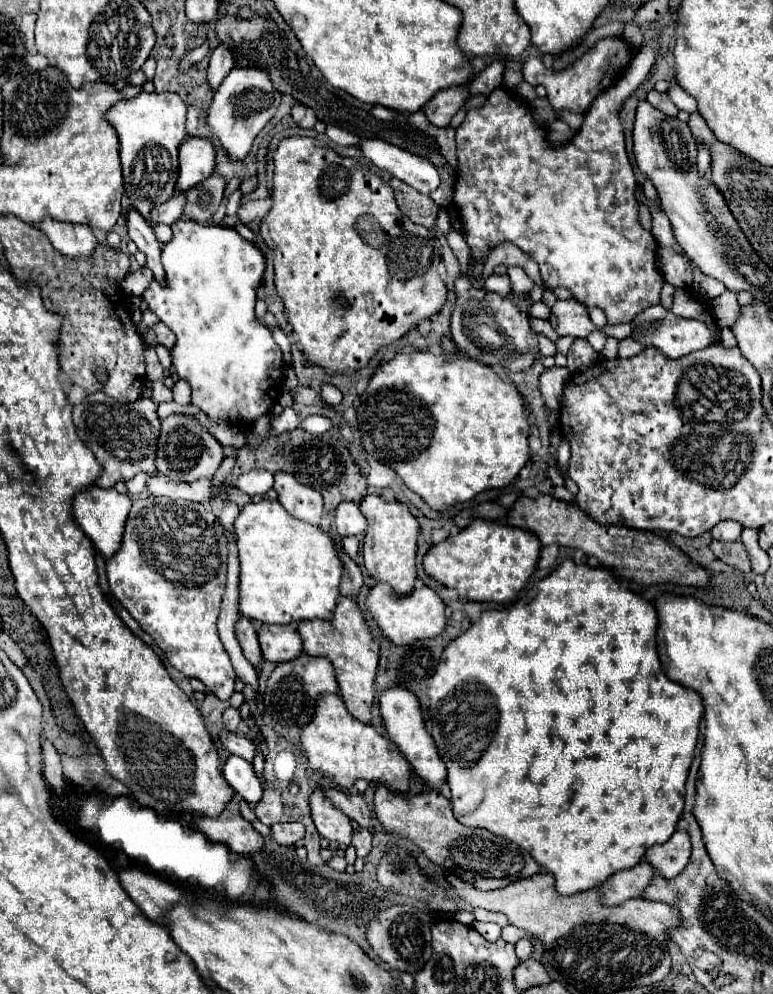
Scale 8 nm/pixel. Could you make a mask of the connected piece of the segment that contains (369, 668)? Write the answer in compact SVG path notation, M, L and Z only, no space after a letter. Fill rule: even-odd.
M340 596L334 620L302 620L298 622L298 634L302 638L306 654L330 658L336 672L338 694L344 700L350 714L366 724L372 722L372 700L374 700L372 694L374 694L374 678L376 678L380 648L372 640L356 600Z

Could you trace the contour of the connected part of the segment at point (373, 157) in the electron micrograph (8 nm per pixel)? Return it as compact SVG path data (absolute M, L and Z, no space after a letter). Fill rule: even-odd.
M364 138L356 148L380 170L390 172L402 182L410 184L420 194L432 194L440 186L440 176L434 164L414 156L394 144L388 144L378 138Z

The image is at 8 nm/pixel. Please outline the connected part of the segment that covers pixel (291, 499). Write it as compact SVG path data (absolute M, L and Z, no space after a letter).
M286 472L274 474L274 490L278 492L278 502L294 516L308 524L320 526L322 516L322 494L310 486L302 486L296 478Z

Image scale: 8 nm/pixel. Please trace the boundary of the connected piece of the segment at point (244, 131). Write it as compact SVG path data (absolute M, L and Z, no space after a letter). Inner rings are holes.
M232 68L224 78L220 88L214 92L212 104L208 108L208 126L212 134L220 140L230 162L240 162L252 148L258 132L270 122L280 104L280 92L272 86L268 74L256 68Z

